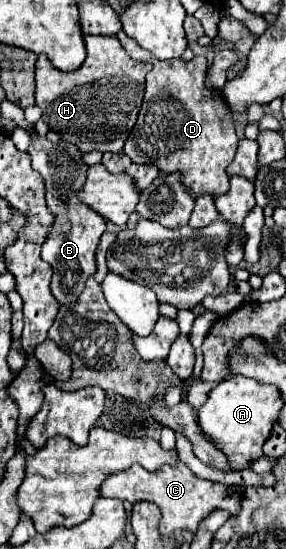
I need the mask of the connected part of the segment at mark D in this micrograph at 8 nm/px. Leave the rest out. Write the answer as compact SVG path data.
M124 31L118 33L120 43L130 51L132 59L148 59L154 69L148 73L146 93L134 131L126 139L126 155L134 163L154 163L164 173L180 171L186 187L196 195L222 195L230 187L230 175L226 167L236 155L238 135L234 129L234 117L218 89L206 85L208 61L206 57L184 59L156 59L152 53L136 45Z

